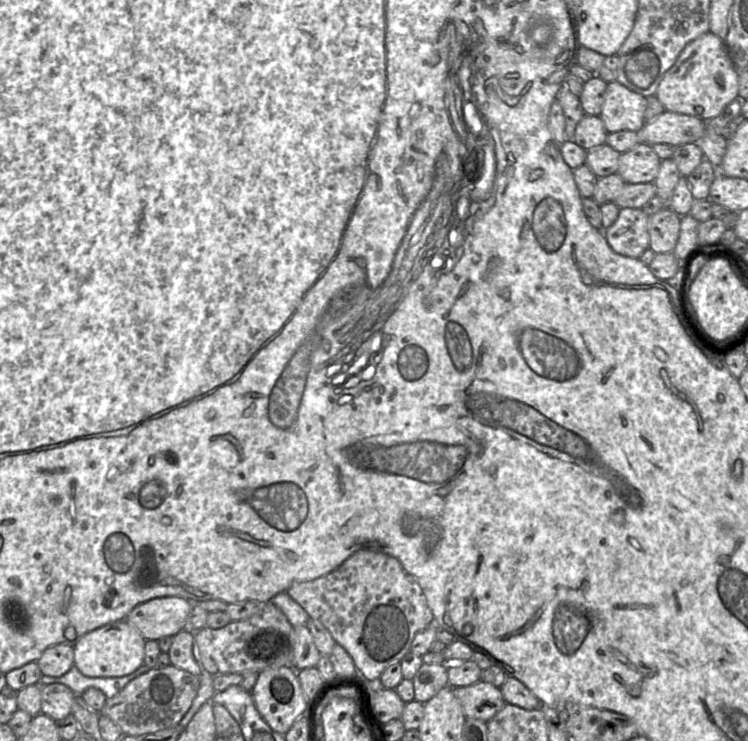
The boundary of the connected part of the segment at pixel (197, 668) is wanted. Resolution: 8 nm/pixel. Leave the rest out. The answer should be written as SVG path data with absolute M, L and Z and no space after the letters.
M183 629L173 636L173 642L168 654L171 664L175 667L198 677L201 677L203 674L204 669L197 654L197 645L193 632Z

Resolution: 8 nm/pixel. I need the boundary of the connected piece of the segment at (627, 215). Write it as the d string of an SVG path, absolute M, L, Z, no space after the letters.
M620 208L616 221L602 230L618 254L639 258L649 248L649 215L642 208Z

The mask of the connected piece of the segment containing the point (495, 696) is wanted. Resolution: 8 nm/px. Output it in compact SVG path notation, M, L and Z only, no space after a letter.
M481 680L470 686L453 688L453 692L466 718L488 722L506 704L500 688Z

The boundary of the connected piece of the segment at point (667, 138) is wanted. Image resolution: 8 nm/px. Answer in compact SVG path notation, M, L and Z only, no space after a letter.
M664 111L647 120L638 132L640 142L678 146L696 142L706 131L706 121L691 115Z

